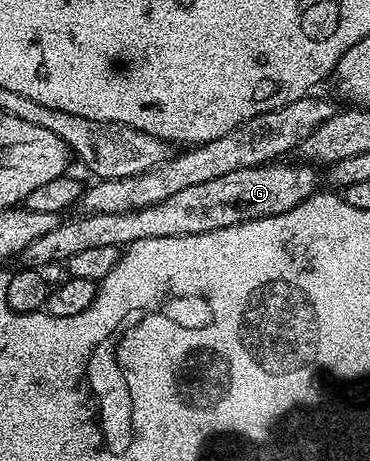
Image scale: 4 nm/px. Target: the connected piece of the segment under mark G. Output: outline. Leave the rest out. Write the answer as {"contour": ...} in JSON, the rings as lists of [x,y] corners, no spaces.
{"contour":[[[275,160],[267,162],[264,166],[253,166],[252,168],[236,168],[236,172],[228,172],[225,176],[216,176],[216,180],[204,180],[204,184],[192,184],[192,188],[184,188],[180,192],[175,192],[173,196],[168,196],[168,200],[160,200],[160,204],[152,204],[148,208],[140,208],[132,212],[118,212],[112,214],[88,214],[83,213],[82,218],[70,218],[67,220],[59,221],[56,228],[52,228],[52,232],[47,232],[45,236],[40,236],[36,240],[32,240],[32,244],[28,244],[20,255],[21,261],[30,268],[47,268],[53,262],[60,262],[66,264],[70,257],[78,255],[81,251],[87,251],[88,248],[107,247],[108,245],[116,245],[121,248],[131,246],[136,240],[146,240],[148,238],[159,238],[160,236],[184,236],[185,234],[199,234],[200,232],[212,232],[220,228],[228,228],[235,226],[241,222],[248,220],[256,220],[257,218],[267,218],[268,216],[280,216],[280,212],[292,212],[292,208],[296,208],[296,204],[300,204],[304,200],[311,198],[313,194],[319,189],[318,178],[320,182],[320,174],[317,174],[315,167],[310,164],[299,164],[294,160]]]}

